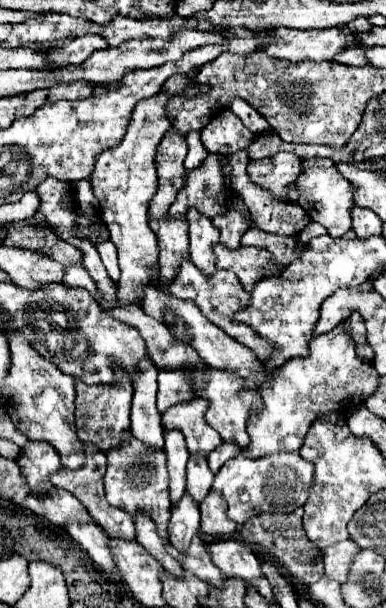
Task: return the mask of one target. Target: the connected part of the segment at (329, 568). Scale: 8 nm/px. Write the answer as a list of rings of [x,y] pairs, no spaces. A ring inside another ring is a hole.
[[[346,539],[346,541],[338,543],[338,545],[330,545],[328,549],[324,549],[326,575],[330,579],[340,581],[340,583],[348,581],[348,571],[350,571],[354,555],[358,551],[360,551],[360,547],[352,539]]]

